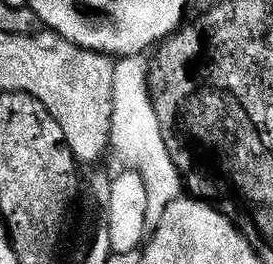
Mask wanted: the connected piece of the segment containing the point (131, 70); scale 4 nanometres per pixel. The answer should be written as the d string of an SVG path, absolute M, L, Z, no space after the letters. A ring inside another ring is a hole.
M146 55L122 56L114 63L111 95L110 134L108 143L132 171L138 173L145 186L145 229L157 226L169 202L180 197L182 180L165 147L157 114L153 112L147 88L149 60Z

